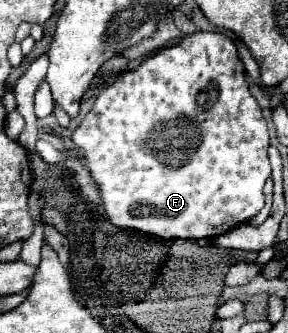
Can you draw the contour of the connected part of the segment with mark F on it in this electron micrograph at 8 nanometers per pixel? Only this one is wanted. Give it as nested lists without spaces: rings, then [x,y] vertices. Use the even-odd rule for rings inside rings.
[[[192,33],[186,35],[178,45],[164,47],[152,57],[148,57],[138,69],[124,71],[118,75],[118,79],[106,87],[96,103],[92,105],[90,113],[82,119],[78,129],[74,129],[74,143],[86,153],[86,165],[100,185],[102,203],[106,209],[106,215],[110,221],[118,221],[120,229],[134,229],[146,235],[154,235],[160,239],[204,239],[204,237],[218,237],[232,227],[238,227],[246,221],[250,221],[262,207],[264,207],[264,195],[262,187],[266,179],[270,177],[270,161],[268,161],[268,127],[262,117],[262,111],[256,103],[256,99],[250,93],[244,65],[238,57],[236,45],[230,37],[222,33]]]

